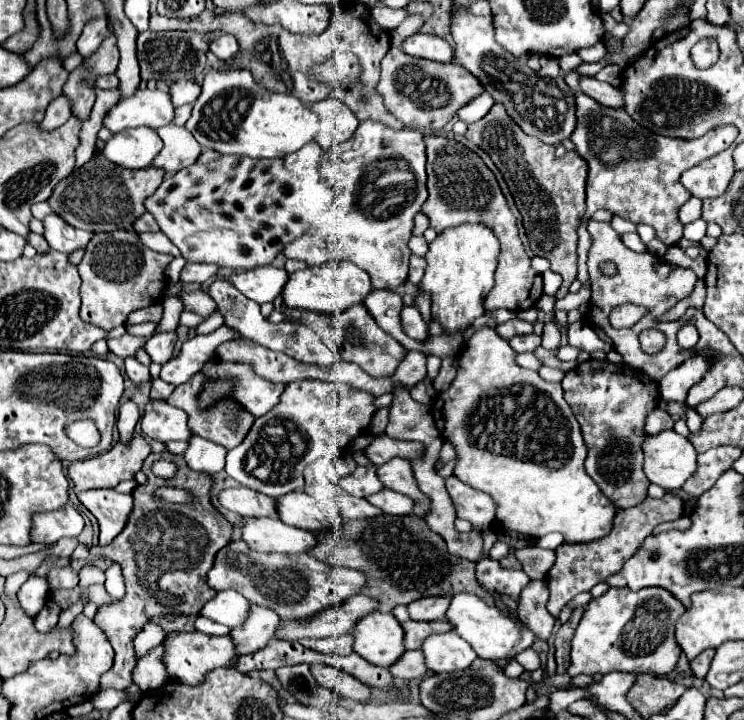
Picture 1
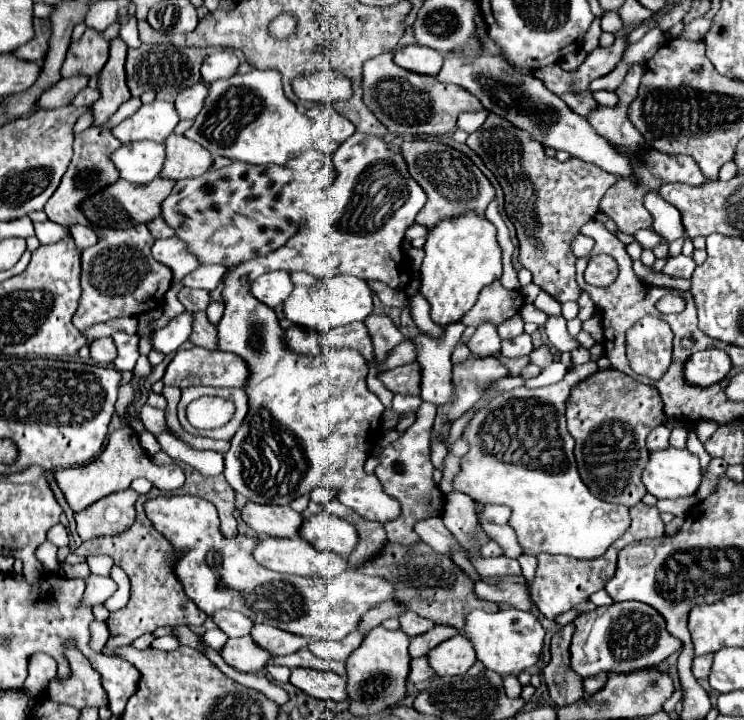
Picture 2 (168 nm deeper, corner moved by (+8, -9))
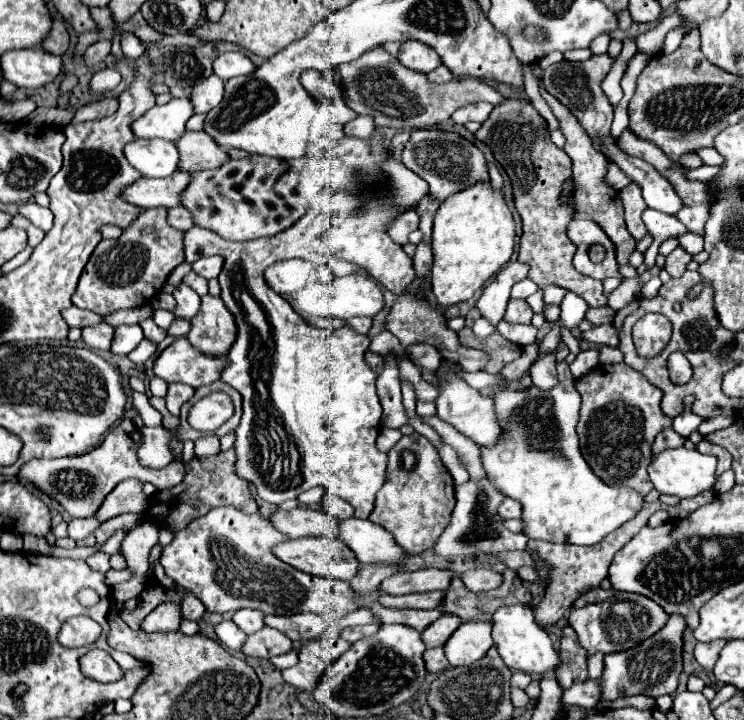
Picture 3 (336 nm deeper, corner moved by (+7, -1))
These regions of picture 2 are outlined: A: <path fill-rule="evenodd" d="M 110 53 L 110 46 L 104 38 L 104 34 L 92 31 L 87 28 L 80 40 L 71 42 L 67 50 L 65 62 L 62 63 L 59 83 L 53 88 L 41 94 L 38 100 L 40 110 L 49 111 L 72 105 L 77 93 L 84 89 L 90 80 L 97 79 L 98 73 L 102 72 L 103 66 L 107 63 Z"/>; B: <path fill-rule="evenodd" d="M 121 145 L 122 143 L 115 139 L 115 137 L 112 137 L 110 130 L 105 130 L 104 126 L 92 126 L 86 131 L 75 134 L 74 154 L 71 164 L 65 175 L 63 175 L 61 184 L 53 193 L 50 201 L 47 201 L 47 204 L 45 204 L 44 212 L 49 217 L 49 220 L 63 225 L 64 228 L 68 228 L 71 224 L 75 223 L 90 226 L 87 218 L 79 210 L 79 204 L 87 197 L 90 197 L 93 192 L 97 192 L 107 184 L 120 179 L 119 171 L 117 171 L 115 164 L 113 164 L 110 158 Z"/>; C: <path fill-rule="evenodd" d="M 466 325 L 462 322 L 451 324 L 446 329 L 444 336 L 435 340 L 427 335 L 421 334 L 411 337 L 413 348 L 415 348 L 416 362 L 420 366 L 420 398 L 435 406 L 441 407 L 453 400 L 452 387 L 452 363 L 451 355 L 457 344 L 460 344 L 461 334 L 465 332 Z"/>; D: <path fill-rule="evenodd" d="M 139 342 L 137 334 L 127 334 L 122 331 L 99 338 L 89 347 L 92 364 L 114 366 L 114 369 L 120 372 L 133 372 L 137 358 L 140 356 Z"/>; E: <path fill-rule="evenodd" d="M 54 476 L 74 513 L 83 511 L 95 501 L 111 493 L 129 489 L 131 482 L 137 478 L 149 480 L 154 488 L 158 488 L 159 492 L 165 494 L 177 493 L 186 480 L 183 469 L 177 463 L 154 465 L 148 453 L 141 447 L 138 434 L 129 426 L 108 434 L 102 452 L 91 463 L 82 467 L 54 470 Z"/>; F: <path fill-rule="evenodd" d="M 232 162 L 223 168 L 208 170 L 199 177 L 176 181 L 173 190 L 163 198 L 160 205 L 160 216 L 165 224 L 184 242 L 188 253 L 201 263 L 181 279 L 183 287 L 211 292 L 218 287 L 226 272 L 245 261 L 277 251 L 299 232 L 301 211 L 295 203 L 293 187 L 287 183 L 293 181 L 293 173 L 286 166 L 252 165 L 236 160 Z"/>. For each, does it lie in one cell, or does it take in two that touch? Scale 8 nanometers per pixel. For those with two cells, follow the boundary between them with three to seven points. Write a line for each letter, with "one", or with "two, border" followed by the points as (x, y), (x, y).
A: two, border (62, 78), (82, 75), (88, 81)
B: one
C: one
D: two, border (110, 336), (117, 352), (112, 361), (113, 365)
E: one
F: two, border (201, 264), (218, 263), (228, 270)

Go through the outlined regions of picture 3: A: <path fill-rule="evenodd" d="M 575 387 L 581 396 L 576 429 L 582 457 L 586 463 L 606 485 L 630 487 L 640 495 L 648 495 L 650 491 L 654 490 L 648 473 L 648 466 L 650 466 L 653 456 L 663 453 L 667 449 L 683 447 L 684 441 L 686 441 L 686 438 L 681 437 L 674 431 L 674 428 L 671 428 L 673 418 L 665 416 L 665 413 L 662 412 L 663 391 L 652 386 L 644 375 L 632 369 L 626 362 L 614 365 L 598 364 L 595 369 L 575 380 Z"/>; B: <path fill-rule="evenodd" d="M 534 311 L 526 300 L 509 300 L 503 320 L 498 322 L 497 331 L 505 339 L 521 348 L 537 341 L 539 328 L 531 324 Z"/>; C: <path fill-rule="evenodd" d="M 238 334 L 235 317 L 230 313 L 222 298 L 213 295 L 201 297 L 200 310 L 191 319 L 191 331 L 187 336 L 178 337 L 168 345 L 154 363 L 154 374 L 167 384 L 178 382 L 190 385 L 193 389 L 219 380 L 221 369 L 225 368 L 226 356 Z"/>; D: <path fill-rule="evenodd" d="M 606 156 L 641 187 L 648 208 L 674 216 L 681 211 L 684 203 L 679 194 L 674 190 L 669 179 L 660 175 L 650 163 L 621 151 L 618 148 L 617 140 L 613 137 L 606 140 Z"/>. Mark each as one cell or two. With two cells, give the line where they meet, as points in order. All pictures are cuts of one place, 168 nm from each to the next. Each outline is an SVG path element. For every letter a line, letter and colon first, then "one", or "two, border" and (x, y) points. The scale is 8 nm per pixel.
A: two, border (670, 427), (664, 428), (654, 438), (650, 447), (653, 455)
B: two, border (502, 320), (512, 323), (530, 324)
C: two, border (187, 336), (188, 342), (199, 352), (210, 356), (225, 356)
D: one

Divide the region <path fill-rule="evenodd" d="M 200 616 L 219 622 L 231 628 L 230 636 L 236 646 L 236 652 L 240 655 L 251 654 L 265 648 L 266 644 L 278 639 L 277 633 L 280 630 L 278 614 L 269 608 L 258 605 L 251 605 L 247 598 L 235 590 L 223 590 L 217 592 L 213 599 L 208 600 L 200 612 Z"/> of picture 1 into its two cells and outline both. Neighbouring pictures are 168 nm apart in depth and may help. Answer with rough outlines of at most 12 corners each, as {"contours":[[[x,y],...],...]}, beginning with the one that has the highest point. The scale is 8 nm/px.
{"contours":[[[223,590],[200,616],[232,629],[246,622],[249,600]],[[251,605],[246,622],[230,632],[240,655],[278,639],[278,614]]]}

